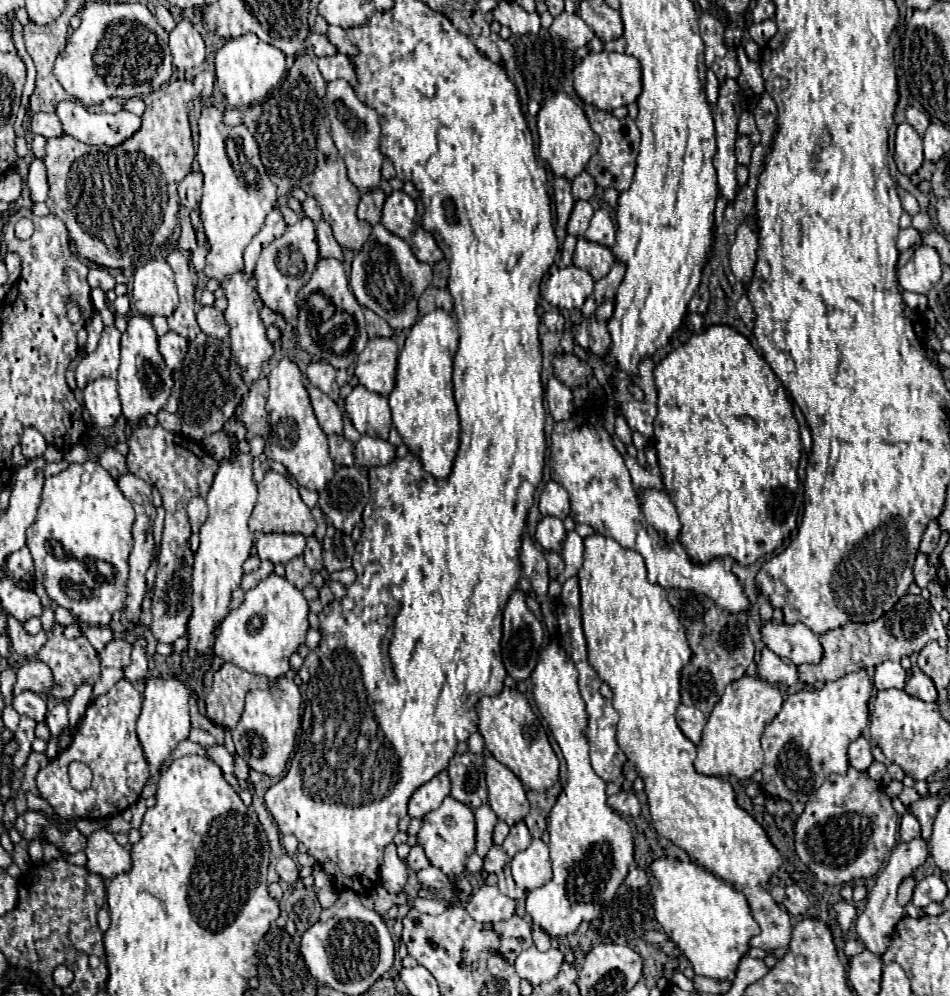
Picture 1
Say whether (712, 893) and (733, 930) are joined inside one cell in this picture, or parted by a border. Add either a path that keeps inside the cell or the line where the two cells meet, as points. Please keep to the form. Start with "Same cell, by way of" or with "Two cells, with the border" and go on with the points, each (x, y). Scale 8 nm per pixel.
Same cell, by way of (715, 915)

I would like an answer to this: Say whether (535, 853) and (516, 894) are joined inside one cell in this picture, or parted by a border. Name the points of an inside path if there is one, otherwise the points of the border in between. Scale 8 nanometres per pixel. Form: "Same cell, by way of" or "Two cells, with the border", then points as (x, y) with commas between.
Two cells, with the border (509, 862), (512, 868), (512, 876), (514, 877), (514, 882), (516, 882), (516, 886), (518, 886), (518, 888), (522, 888), (522, 890), (527, 891)

